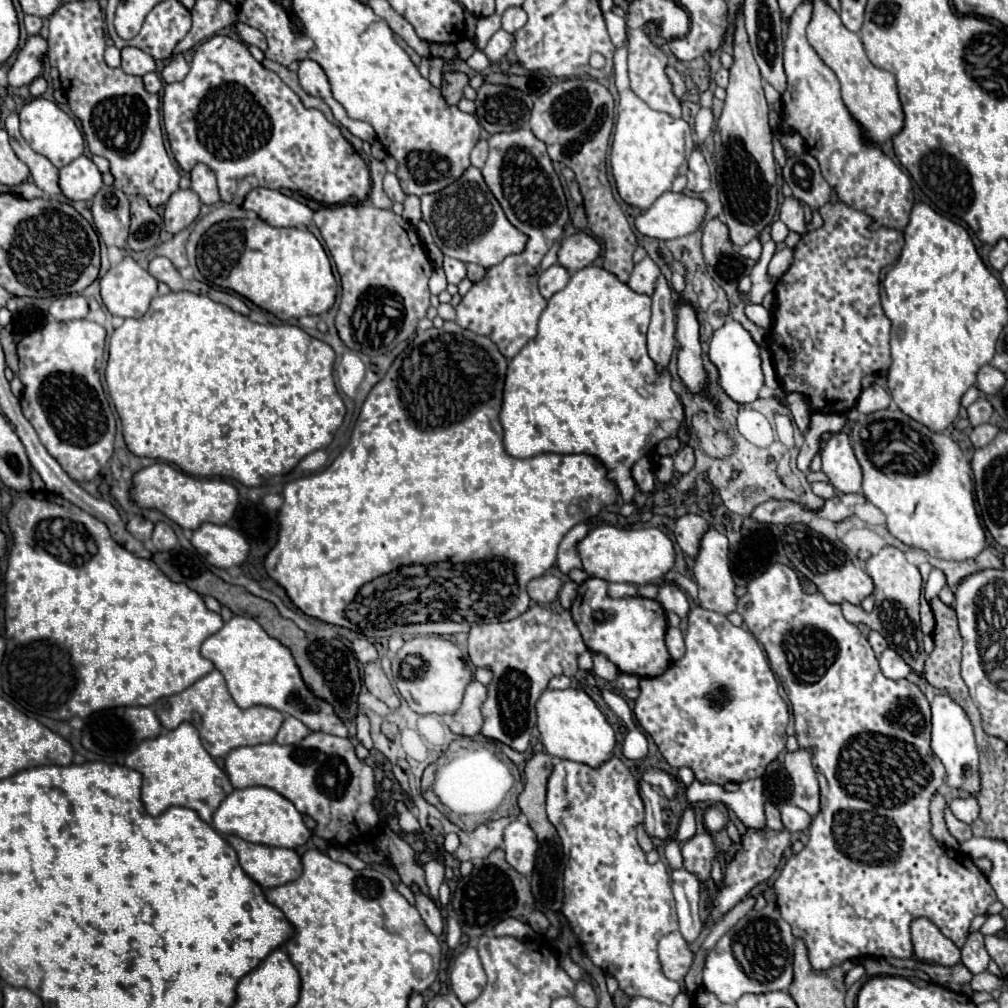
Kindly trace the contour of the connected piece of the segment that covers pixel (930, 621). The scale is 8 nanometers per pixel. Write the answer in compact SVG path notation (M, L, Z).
M922 596L920 600L920 618L922 618L922 632L924 634L930 634L934 630L934 616L932 616L932 610L930 610L930 604L926 602L926 598Z

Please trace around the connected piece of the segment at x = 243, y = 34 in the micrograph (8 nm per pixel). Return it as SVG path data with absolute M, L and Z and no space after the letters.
M234 22L234 30L236 30L236 34L240 36L242 42L258 46L260 50L266 50L266 38L262 36L260 30L256 30L256 28L252 28L252 26L244 24L244 22Z

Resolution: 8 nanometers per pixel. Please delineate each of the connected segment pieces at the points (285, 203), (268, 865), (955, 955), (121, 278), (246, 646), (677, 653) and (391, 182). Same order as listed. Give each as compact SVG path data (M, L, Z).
M254 188L254 192L246 196L242 208L254 210L274 228L306 228L314 216L314 210L306 204L270 188Z
M226 836L226 840L236 850L242 870L264 890L292 882L302 874L300 856L294 850L252 844L238 836Z
M926 918L912 922L912 944L916 958L922 962L940 966L956 966L960 962L960 948Z
M132 256L112 266L100 280L104 306L120 318L140 318L156 296L158 282Z
M232 616L216 634L204 640L200 654L222 672L228 692L240 708L250 708L256 704L276 708L304 722L310 730L322 730L326 734L348 738L349 733L342 720L334 716L334 708L324 700L318 700L302 682L300 670L286 646L270 638L262 626L248 616Z
M668 628L666 632L666 648L672 656L672 660L678 660L684 656L686 648L684 648L684 636L680 632L680 628Z
M386 174L384 176L384 190L386 190L386 194L390 196L390 200L398 200L398 202L404 202L404 198L406 198L406 194L402 192L402 188L400 188L400 182L398 182L398 178L396 178L396 174Z

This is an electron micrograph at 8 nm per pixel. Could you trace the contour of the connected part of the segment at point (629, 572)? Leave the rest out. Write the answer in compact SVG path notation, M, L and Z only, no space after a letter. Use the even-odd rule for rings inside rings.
M600 524L576 544L576 550L586 574L592 578L602 578L606 582L628 582L644 586L660 580L674 566L674 546L670 538L658 528L624 530L612 524Z

